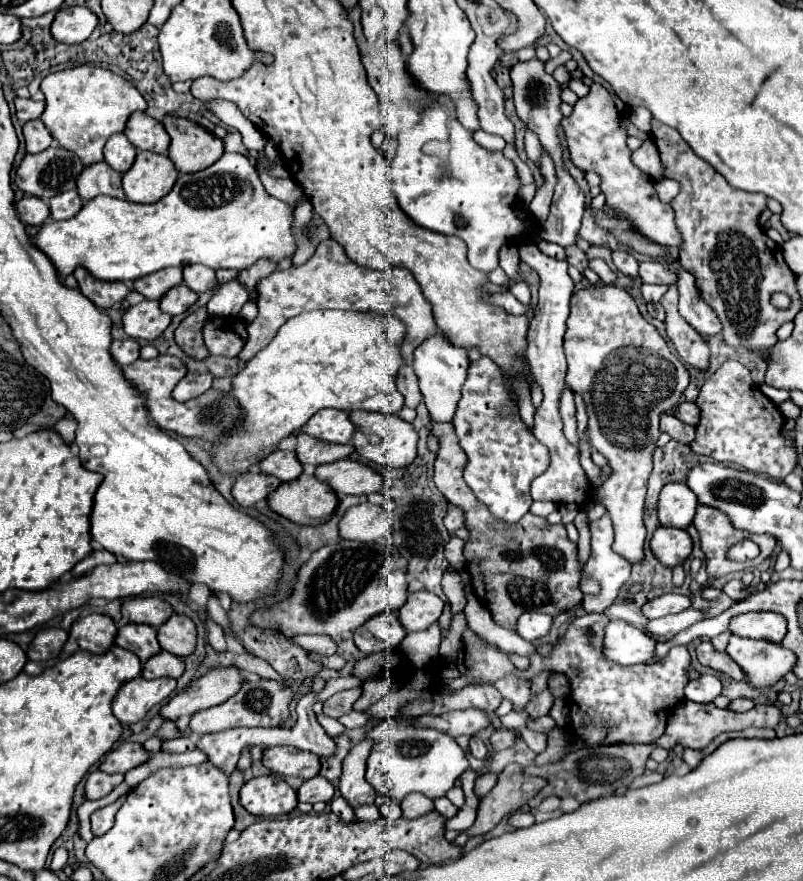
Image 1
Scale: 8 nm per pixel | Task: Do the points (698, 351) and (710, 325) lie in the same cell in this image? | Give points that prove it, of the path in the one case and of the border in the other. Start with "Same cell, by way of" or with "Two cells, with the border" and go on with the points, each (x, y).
Two cells, with the border (676, 284), (678, 285), (680, 295), (678, 310), (681, 317), (699, 335), (707, 339)

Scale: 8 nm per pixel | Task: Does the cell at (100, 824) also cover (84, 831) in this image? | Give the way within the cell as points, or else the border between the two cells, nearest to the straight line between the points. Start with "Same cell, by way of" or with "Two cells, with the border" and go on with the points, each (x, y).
Two cells, with the border (94, 836), (91, 831), (91, 815), (95, 811), (115, 803), (122, 796), (126, 796)

